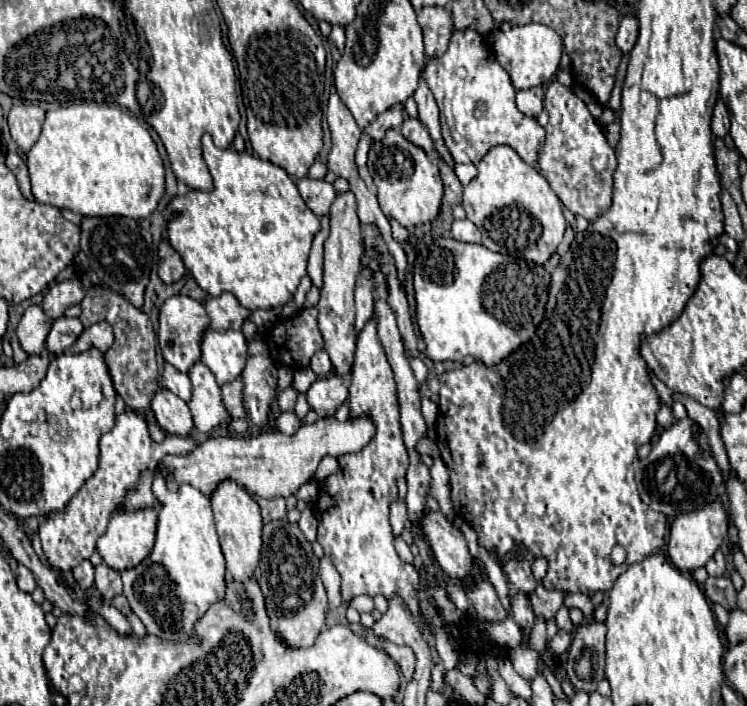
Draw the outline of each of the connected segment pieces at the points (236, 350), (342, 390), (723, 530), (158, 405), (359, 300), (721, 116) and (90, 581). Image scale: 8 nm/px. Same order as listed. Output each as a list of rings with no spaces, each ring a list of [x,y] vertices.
[[[208,329],[202,339],[202,363],[214,373],[218,385],[232,383],[244,371],[248,343],[242,331],[218,333]]]
[[[332,373],[326,379],[316,379],[310,385],[310,389],[306,391],[310,407],[320,417],[332,417],[334,411],[346,401],[350,381],[352,381],[352,373],[348,373],[348,375]]]
[[[718,499],[712,505],[706,505],[698,511],[678,515],[674,519],[674,523],[670,525],[668,555],[680,571],[684,571],[684,573],[694,571],[708,563],[708,559],[716,553],[716,549],[720,549],[720,545],[726,541],[726,535],[728,535],[728,519],[726,519],[726,511]]]
[[[160,389],[152,399],[152,411],[154,411],[158,425],[166,433],[180,435],[180,437],[190,435],[194,421],[192,421],[192,413],[188,409],[188,403],[182,401],[180,397],[176,397],[172,391]]]
[[[362,271],[360,279],[356,281],[356,335],[362,331],[368,319],[372,319],[372,283],[368,279],[368,273]]]
[[[718,99],[716,107],[714,107],[714,115],[712,115],[712,133],[716,137],[724,137],[730,131],[730,117],[728,117],[728,109],[722,103],[722,99]]]
[[[82,561],[74,569],[74,579],[78,581],[80,589],[90,589],[94,585],[94,565],[90,561]]]

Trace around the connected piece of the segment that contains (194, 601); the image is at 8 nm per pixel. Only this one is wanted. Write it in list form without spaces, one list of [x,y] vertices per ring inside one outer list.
[[[160,471],[152,483],[152,491],[162,501],[156,545],[140,565],[122,573],[124,597],[150,635],[172,643],[200,643],[194,635],[194,623],[210,605],[224,597],[226,563],[214,527],[210,497],[192,485],[182,485],[180,491],[168,491],[164,475],[166,471]]]

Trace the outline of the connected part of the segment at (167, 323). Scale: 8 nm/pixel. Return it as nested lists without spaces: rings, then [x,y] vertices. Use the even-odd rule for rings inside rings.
[[[174,295],[164,301],[160,307],[160,329],[158,329],[158,343],[162,349],[164,359],[174,365],[178,371],[188,373],[190,367],[200,361],[200,333],[210,327],[208,313],[202,301],[196,301],[186,295]]]

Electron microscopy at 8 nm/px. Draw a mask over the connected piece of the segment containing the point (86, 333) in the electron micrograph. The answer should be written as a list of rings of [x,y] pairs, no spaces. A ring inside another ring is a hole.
[[[98,321],[96,325],[82,331],[78,341],[74,343],[74,353],[88,351],[90,347],[98,347],[102,353],[106,353],[112,347],[112,343],[114,343],[112,327],[108,325],[108,321]]]

